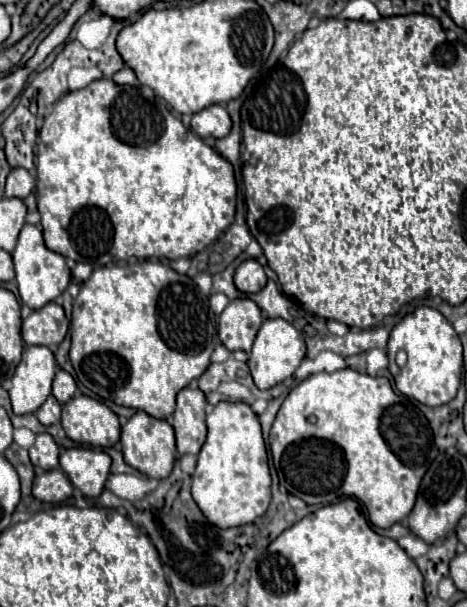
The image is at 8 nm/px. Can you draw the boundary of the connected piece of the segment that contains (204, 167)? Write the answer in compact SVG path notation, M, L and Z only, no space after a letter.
M101 78L91 82L87 88L81 88L77 92L69 92L63 98L59 98L51 110L51 114L45 118L45 124L39 132L37 140L37 206L41 214L41 228L45 236L45 246L53 252L59 252L65 258L71 258L75 262L93 264L97 268L109 266L113 262L121 262L127 258L191 258L203 248L207 248L211 242L219 238L221 232L227 230L227 226L233 222L235 216L235 194L237 184L233 176L233 166L217 154L211 146L207 146L199 136L195 136L191 130L185 130L179 118L175 118L167 106L165 100L157 98L151 88L147 86L117 86L109 78Z

